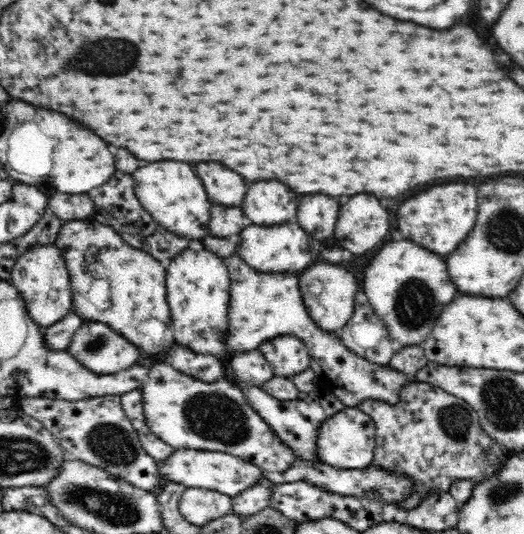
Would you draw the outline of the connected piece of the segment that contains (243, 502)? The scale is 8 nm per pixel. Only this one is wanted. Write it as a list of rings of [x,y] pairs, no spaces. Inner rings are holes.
[[[266,478],[260,479],[255,485],[249,486],[244,492],[232,497],[232,512],[246,518],[268,508],[272,498],[272,484]]]

